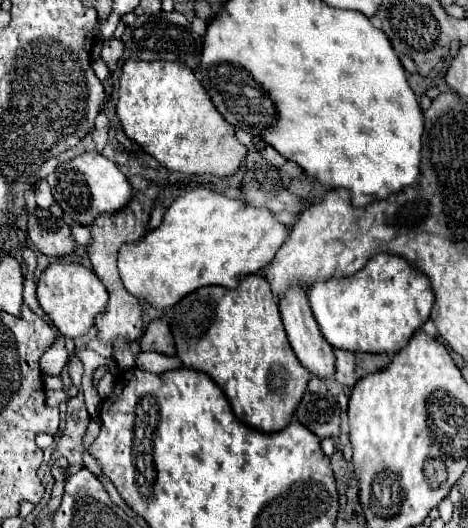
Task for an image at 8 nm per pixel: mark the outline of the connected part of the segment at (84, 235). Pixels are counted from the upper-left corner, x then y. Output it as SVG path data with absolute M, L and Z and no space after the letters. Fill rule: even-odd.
M72 223L70 229L72 229L72 239L74 239L78 245L88 245L88 243L90 243L90 231L88 231L86 225L76 225L76 223Z

